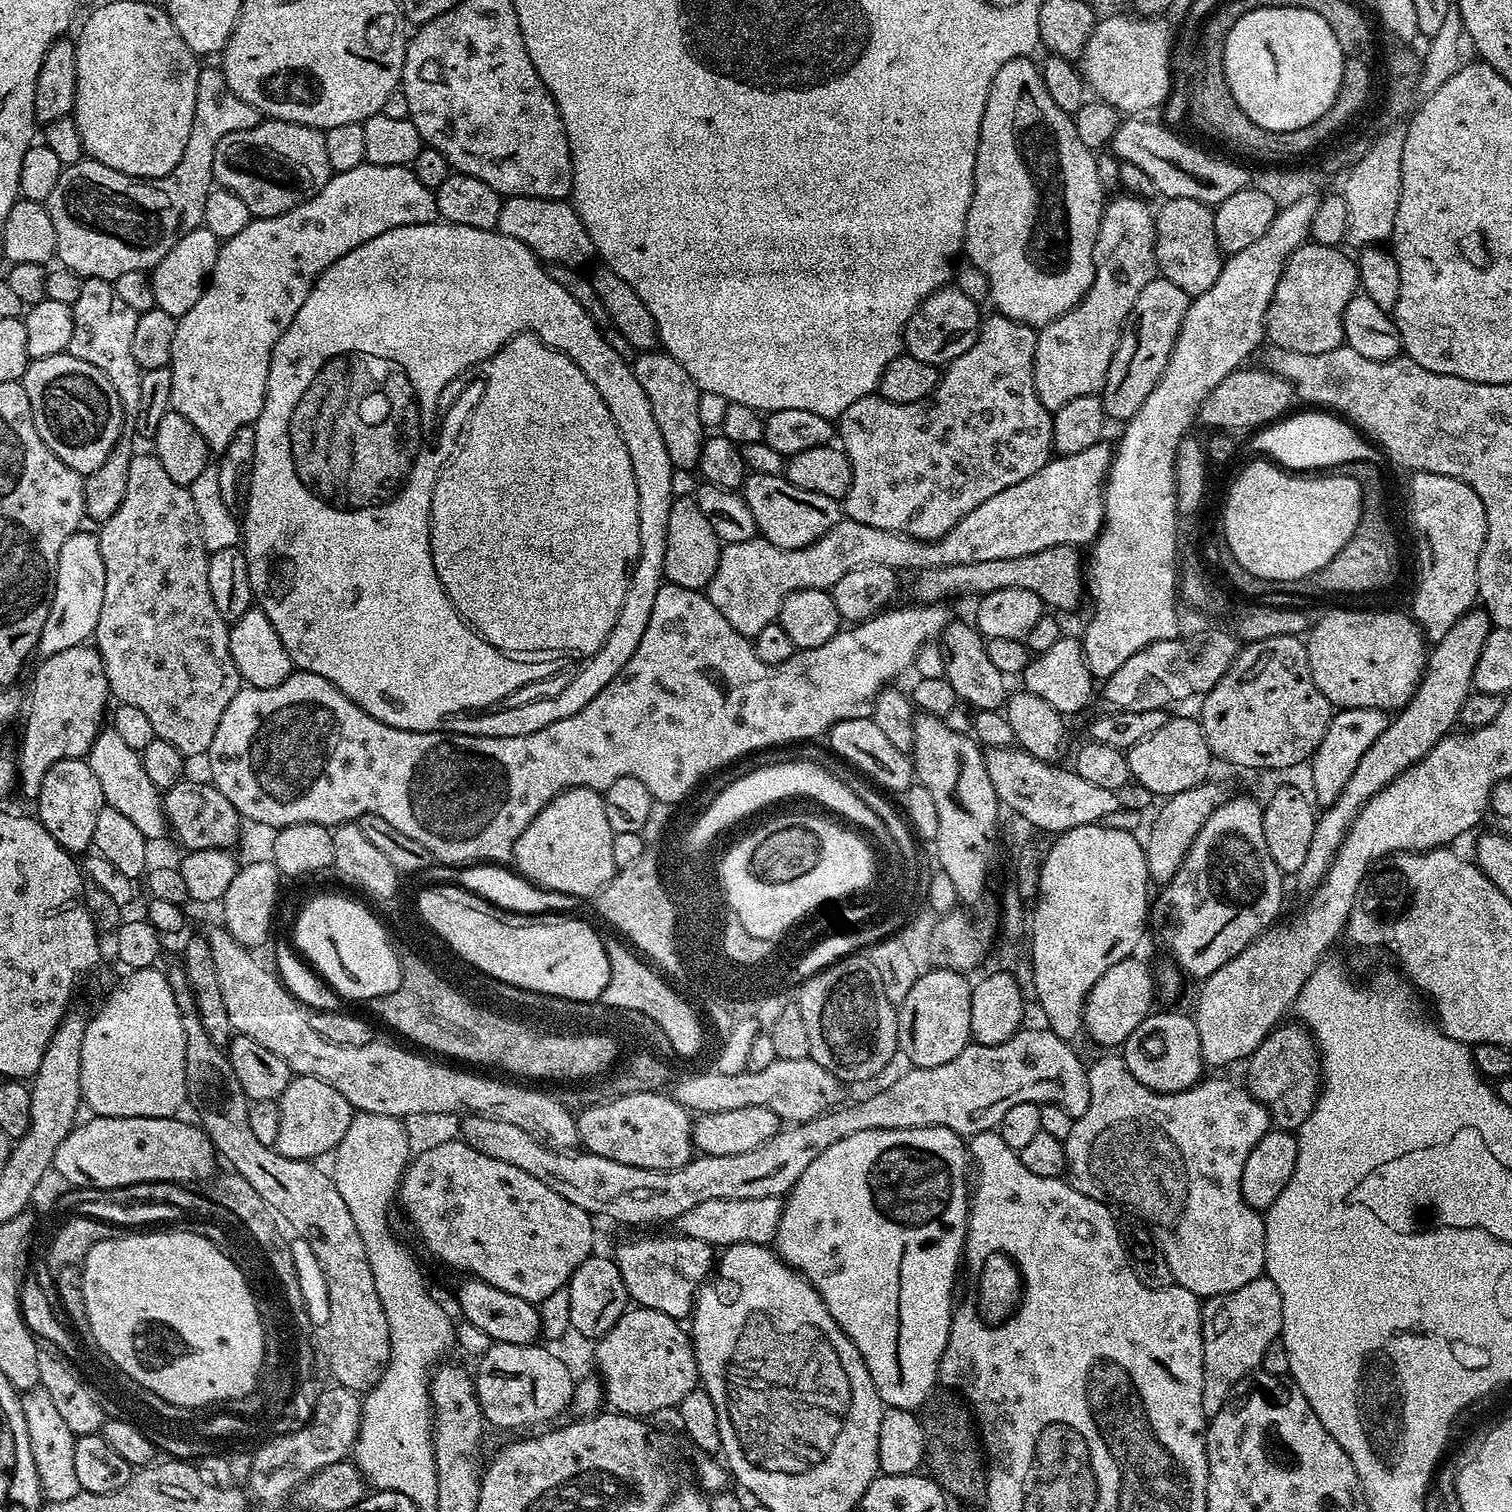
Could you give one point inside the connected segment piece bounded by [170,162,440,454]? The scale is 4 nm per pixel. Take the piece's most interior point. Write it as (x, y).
(223, 345)

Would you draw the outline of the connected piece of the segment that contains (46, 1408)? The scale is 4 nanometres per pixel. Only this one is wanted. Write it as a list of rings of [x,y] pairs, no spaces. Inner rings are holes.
[[[39,1386],[21,1395],[23,1417],[26,1418],[27,1432],[30,1434],[31,1454],[35,1469],[38,1470],[41,1495],[49,1502],[66,1501],[80,1492],[80,1483],[75,1473],[74,1446],[76,1437],[69,1430],[63,1417],[51,1401],[50,1394]]]

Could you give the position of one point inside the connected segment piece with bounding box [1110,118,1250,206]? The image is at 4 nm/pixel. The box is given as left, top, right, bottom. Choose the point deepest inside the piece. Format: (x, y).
(1179, 170)

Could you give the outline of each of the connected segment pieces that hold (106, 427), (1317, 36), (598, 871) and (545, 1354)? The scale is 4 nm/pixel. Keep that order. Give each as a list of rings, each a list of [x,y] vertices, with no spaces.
[[[67,351],[31,361],[22,383],[26,398],[30,398],[38,438],[75,472],[98,470],[121,440],[120,431],[126,423],[122,402],[114,386],[110,386],[110,378],[98,366],[90,366],[90,362],[82,362],[82,358],[74,358]]]
[[[1259,8],[1250,10],[1250,14],[1242,14],[1238,22],[1224,34],[1224,77],[1230,86],[1230,94],[1234,94],[1234,102],[1242,106],[1246,118],[1250,122],[1258,122],[1266,130],[1289,132],[1302,130],[1330,106],[1338,98],[1344,87],[1344,66],[1346,57],[1342,46],[1338,46],[1338,38],[1334,38],[1334,30],[1326,26],[1326,18],[1314,14],[1314,10],[1305,8]]]
[[[568,788],[556,795],[546,806],[542,806],[530,826],[522,830],[512,851],[515,871],[540,888],[581,898],[595,897],[600,889],[612,881],[618,871],[612,851],[612,833],[610,821],[606,818],[603,795],[595,788]]]
[[[492,1342],[485,1353],[475,1361],[474,1383],[476,1397],[485,1421],[496,1428],[528,1428],[531,1424],[544,1424],[555,1416],[569,1411],[572,1402],[574,1375],[568,1364],[560,1356],[555,1356],[548,1348],[535,1344],[498,1344]]]

